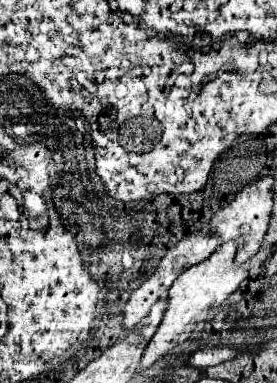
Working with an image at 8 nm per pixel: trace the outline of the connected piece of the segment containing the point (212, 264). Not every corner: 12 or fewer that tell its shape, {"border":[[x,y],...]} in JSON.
{"border":[[227,241],[177,277],[143,367],[189,339],[247,279]]}

